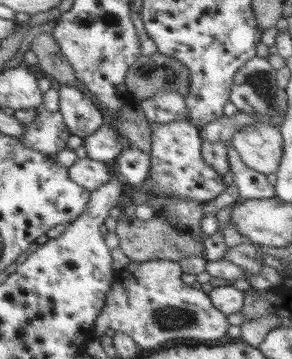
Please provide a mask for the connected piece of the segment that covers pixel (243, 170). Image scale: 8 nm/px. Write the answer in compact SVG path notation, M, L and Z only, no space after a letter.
M229 154L229 169L232 171L233 184L238 187L240 195L245 199L266 199L275 196L275 187L267 180L267 175L254 171L235 154Z

